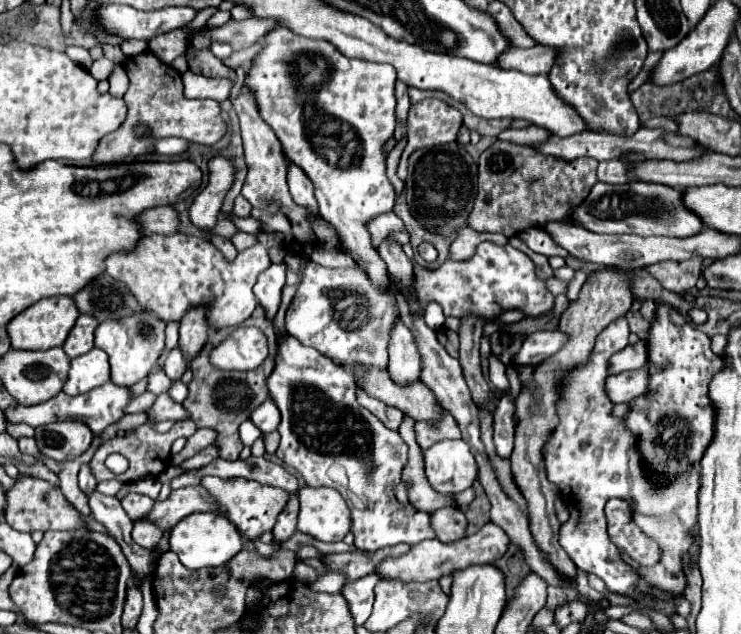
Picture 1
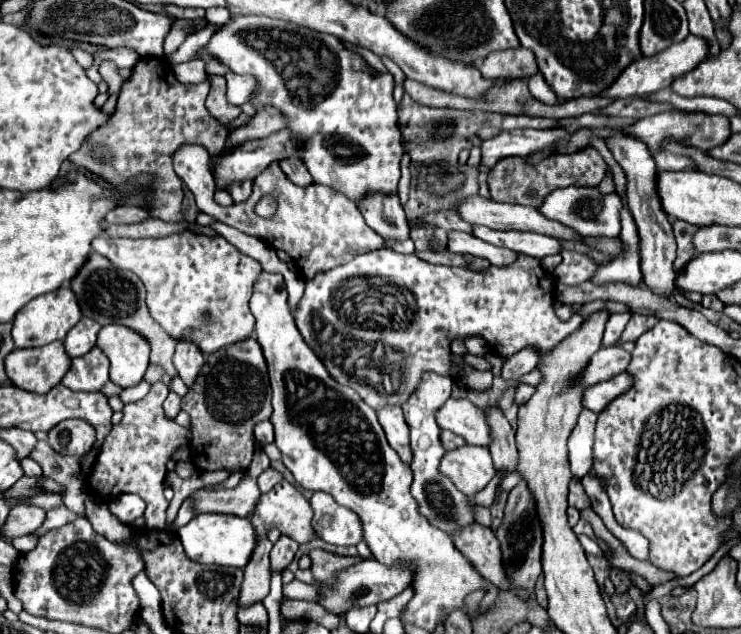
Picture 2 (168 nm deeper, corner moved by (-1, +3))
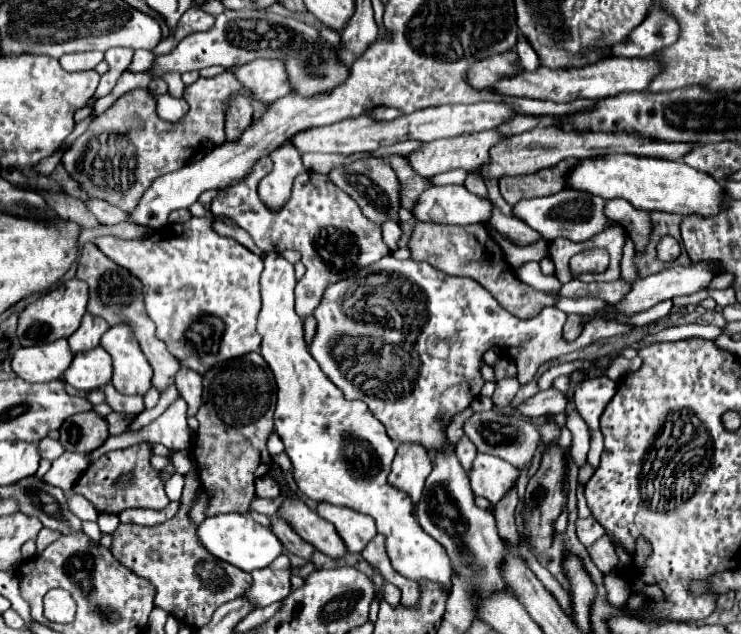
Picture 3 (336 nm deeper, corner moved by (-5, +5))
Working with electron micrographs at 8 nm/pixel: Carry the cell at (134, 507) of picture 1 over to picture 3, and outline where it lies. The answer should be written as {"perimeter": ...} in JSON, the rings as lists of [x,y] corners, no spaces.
{"perimeter":[[[171,501],[167,506],[167,510],[147,510],[147,508],[127,508],[119,514],[121,522],[131,522],[131,524],[139,524],[139,526],[153,526],[153,524],[161,524],[165,520],[169,520],[175,516],[180,507],[179,501]]]}

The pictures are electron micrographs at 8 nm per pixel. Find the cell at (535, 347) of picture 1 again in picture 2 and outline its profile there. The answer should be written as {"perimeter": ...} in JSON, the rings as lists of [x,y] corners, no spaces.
{"perimeter":[[[525,348],[505,360],[501,368],[501,378],[507,382],[519,380],[523,374],[531,372],[537,366],[537,362],[539,362],[539,352],[535,348]]]}

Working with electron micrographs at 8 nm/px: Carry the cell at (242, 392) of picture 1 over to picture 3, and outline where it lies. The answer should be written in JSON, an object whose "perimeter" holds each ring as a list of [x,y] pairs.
{"perimeter":[[[249,352],[245,356],[225,360],[215,364],[207,374],[203,374],[203,404],[199,406],[195,418],[199,420],[199,430],[195,432],[195,444],[193,444],[193,456],[197,462],[201,486],[209,494],[209,504],[205,510],[205,516],[217,516],[221,512],[247,512],[247,506],[251,498],[255,496],[253,482],[259,476],[265,476],[273,460],[265,448],[267,434],[273,432],[273,410],[275,410],[275,398],[277,398],[277,386],[271,374],[269,364],[263,360],[259,352]]]}

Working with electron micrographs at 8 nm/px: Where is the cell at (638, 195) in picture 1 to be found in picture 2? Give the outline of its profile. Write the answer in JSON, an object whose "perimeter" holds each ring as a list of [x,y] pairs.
{"perimeter":[[[567,186],[555,190],[547,196],[539,212],[567,228],[579,232],[579,236],[619,236],[619,212],[621,212],[621,198],[613,194],[601,194],[597,188],[583,188],[583,186]]]}

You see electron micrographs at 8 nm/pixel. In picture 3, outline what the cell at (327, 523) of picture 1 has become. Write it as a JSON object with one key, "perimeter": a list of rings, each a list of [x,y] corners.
{"perimeter":[[[319,502],[317,514],[335,526],[349,552],[361,552],[365,544],[375,536],[375,520],[351,508]]]}

